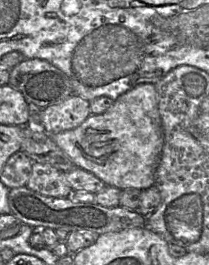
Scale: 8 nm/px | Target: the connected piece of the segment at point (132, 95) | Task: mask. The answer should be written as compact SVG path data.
M139 84L119 96L103 114L92 114L78 127L49 134L76 167L121 190L145 190L155 183L164 144L158 95L154 84Z

